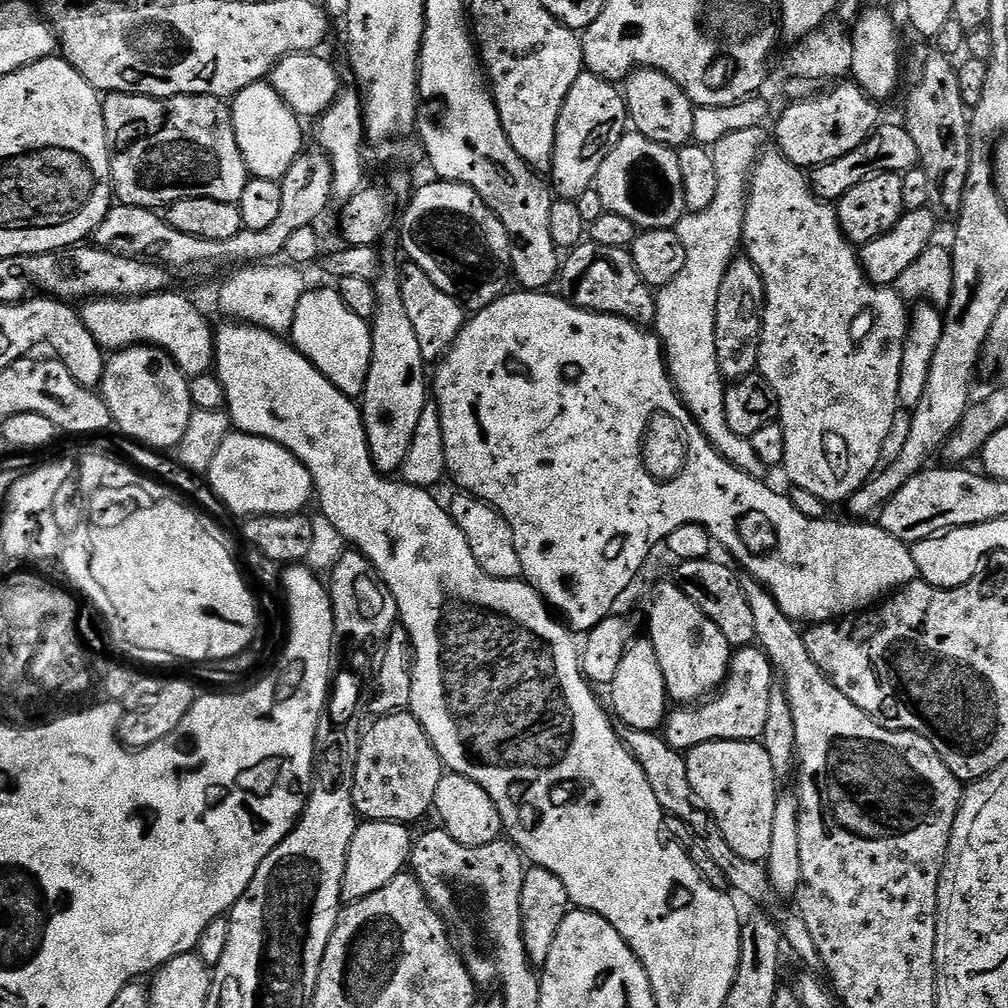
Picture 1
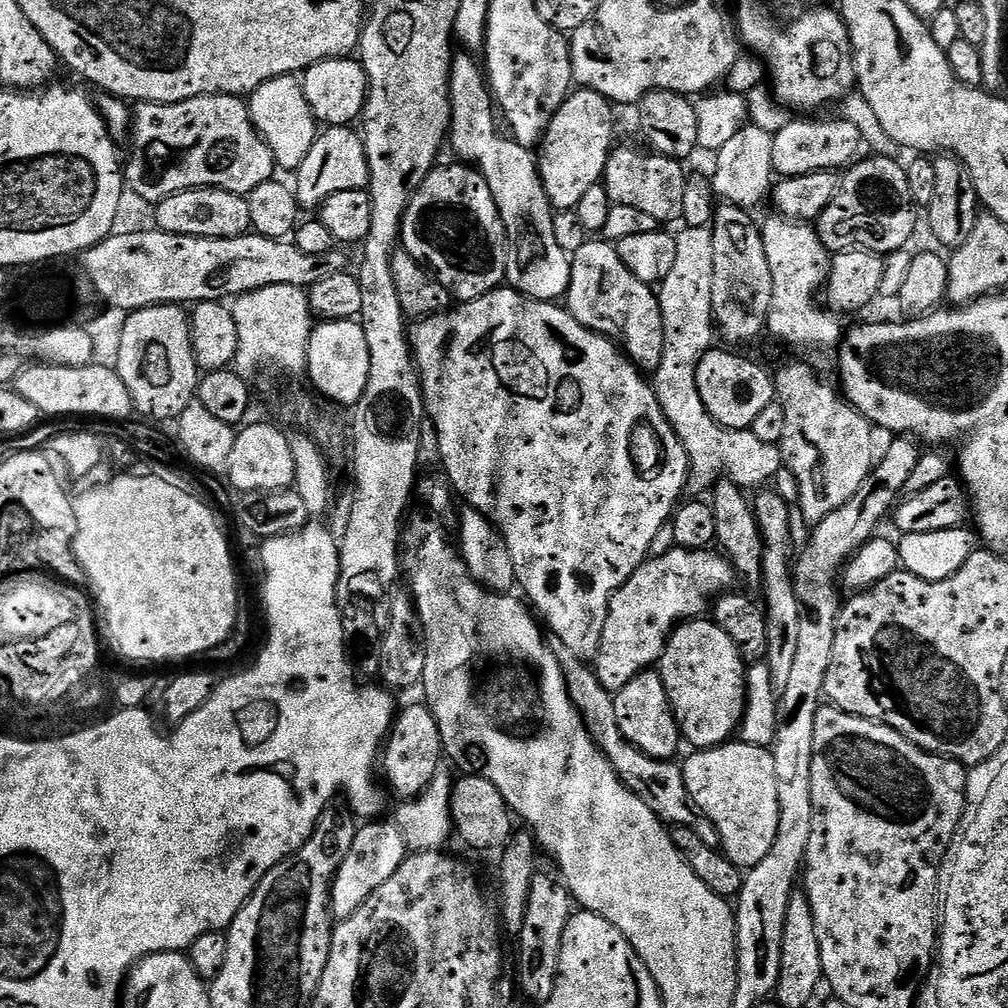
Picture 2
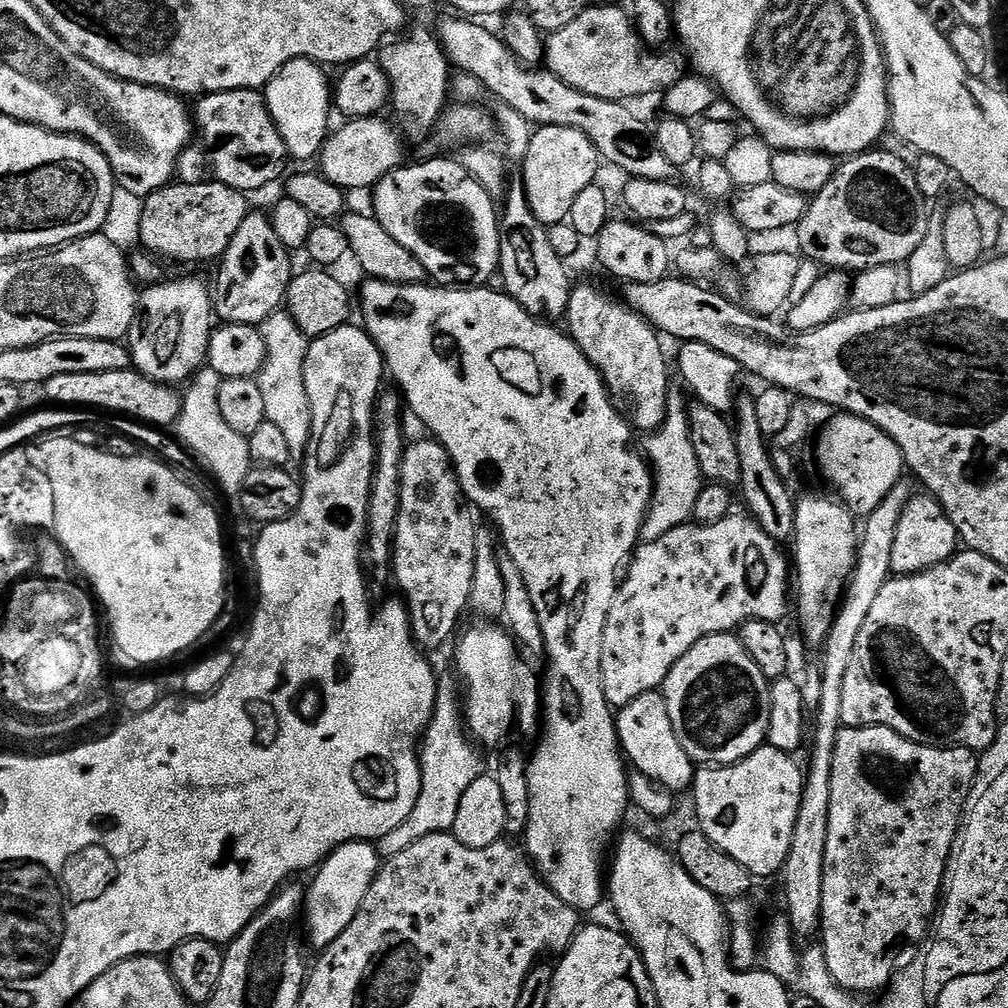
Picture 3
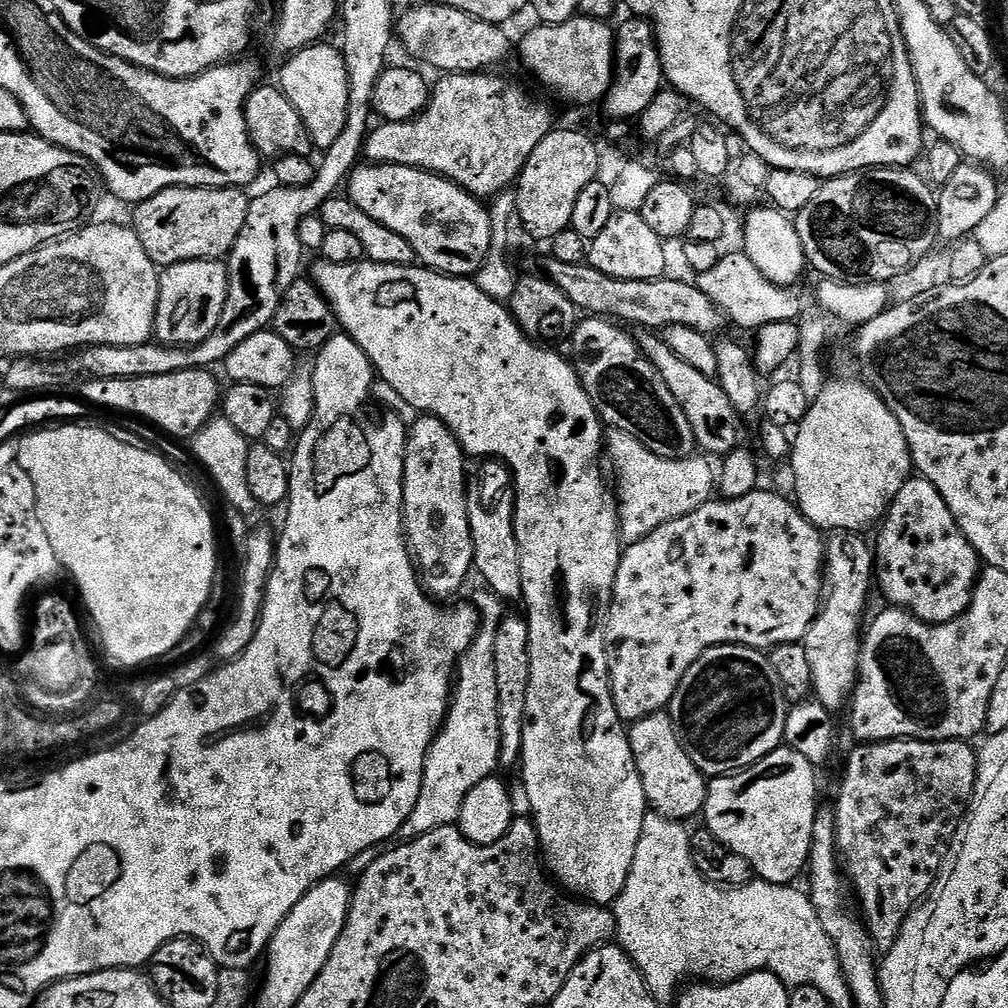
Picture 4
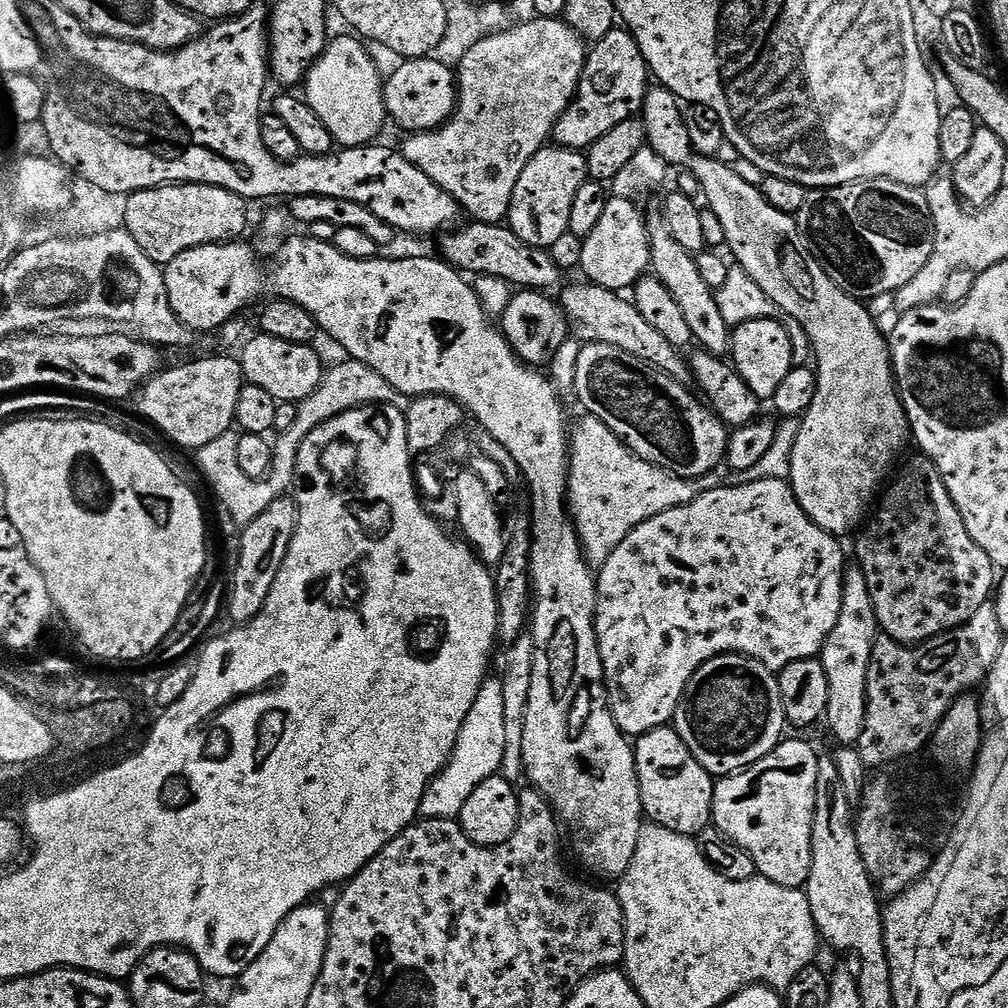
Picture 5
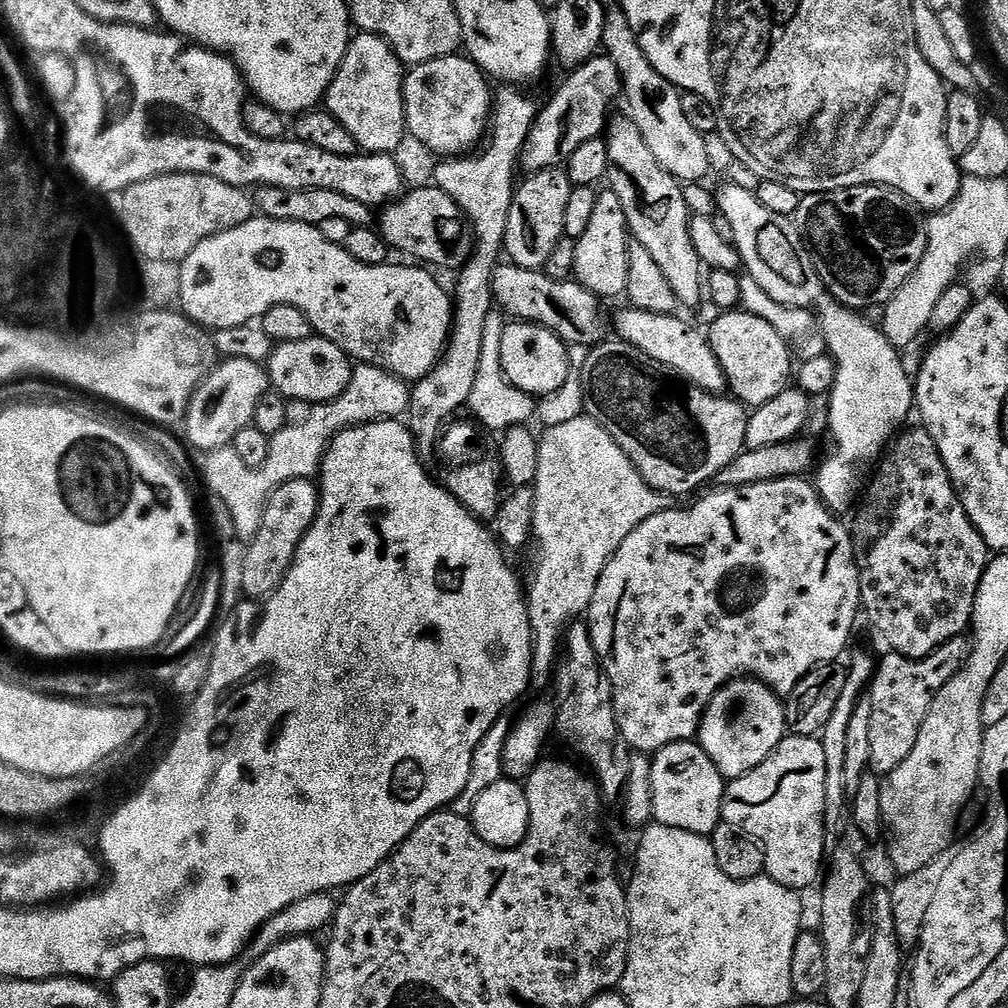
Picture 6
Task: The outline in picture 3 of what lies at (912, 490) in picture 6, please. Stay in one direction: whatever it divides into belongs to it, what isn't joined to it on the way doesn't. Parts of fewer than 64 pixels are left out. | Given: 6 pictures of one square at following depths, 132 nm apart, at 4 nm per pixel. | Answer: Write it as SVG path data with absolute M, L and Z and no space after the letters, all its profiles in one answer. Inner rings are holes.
M917 494L908 503L906 510L902 510L902 518L898 518L890 566L897 576L913 576L951 560L961 544L954 522L950 522L946 510L936 501L936 497L931 494Z

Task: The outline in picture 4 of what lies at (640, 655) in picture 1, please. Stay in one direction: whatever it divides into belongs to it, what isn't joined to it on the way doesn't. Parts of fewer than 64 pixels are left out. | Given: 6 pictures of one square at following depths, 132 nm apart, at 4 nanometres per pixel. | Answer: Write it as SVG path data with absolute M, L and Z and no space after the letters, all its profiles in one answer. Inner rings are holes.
M667 711L655 712L635 721L628 728L628 741L642 778L649 809L664 819L674 821L688 822L691 816L699 817L708 797L708 780L681 746Z

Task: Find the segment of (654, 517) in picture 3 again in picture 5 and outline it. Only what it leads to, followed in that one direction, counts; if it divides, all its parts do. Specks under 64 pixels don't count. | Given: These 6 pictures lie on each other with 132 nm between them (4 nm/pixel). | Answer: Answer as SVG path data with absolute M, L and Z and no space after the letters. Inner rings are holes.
M587 414L581 415L581 417L576 425L571 425L568 437L566 507L570 513L572 527L576 529L580 547L583 549L589 565L605 564L613 550L626 538L626 534L630 534L635 528L642 526L642 522L671 508L686 506L690 502L694 502L694 498L698 498L703 492L721 487L722 480L719 480L719 475L716 474L699 476L697 480L687 480L674 475L673 472L667 472L664 468L654 466L635 456L623 440L619 440L612 433L610 426L606 426L606 422Z

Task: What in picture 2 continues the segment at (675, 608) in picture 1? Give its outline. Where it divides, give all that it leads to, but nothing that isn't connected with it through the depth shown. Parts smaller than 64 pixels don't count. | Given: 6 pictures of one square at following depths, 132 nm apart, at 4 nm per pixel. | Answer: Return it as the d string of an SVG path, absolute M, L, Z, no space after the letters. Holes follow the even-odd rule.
M697 618L680 625L668 638L668 646L660 656L658 671L666 686L672 713L680 727L680 735L696 750L718 748L737 735L744 722L746 707L746 661L736 649L736 643L711 619Z

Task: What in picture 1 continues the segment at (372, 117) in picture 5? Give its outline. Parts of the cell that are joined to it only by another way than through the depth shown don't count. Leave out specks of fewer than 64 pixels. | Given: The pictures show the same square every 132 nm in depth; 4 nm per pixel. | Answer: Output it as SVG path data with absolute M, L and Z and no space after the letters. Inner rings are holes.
M268 82L246 86L237 96L231 97L230 107L234 134L238 138L238 150L242 150L242 158L246 162L249 173L258 179L283 180L286 170L290 170L290 166L306 148L304 128L300 125L303 124L301 117L293 114L290 106L286 106L286 102L282 102L278 90L274 90L271 83Z

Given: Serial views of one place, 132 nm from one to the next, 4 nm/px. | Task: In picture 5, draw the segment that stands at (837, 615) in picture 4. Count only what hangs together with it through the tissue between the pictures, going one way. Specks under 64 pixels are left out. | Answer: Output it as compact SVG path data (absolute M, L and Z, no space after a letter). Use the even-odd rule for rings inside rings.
M859 566L844 569L842 586L842 614L838 614L838 626L830 630L819 659L826 670L826 682L830 686L826 725L840 746L856 746L866 722L866 682L870 670L870 658L878 635L874 614L874 602L870 602L870 590L866 587L866 574Z

